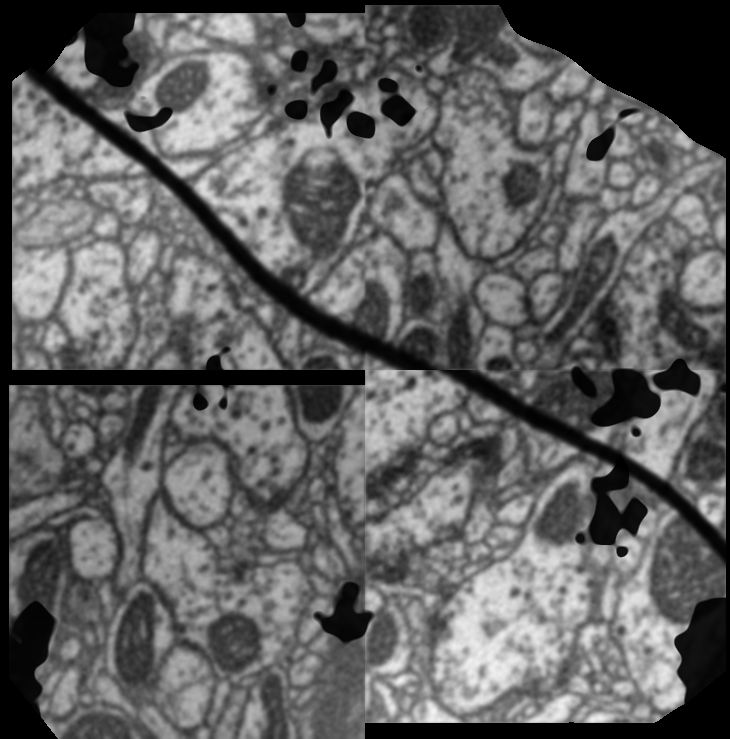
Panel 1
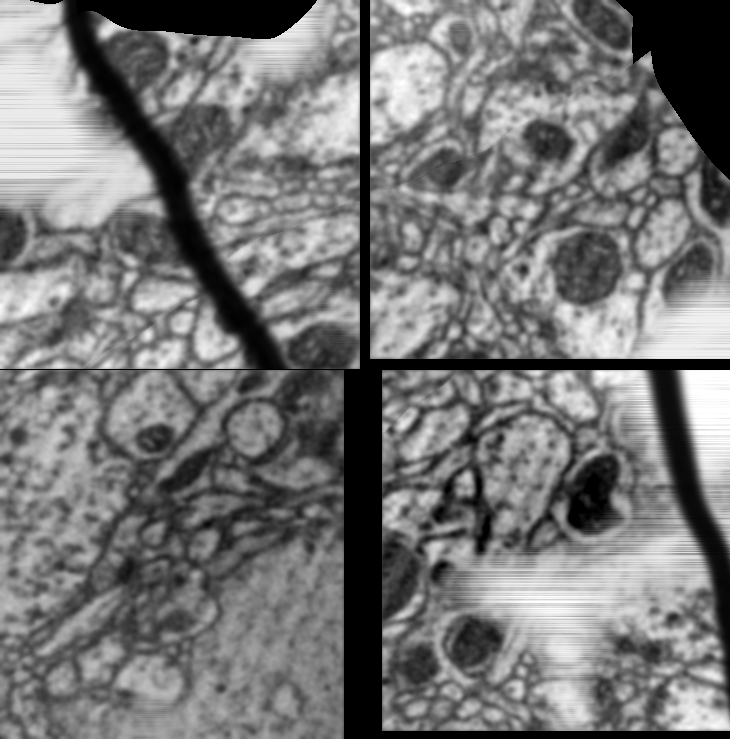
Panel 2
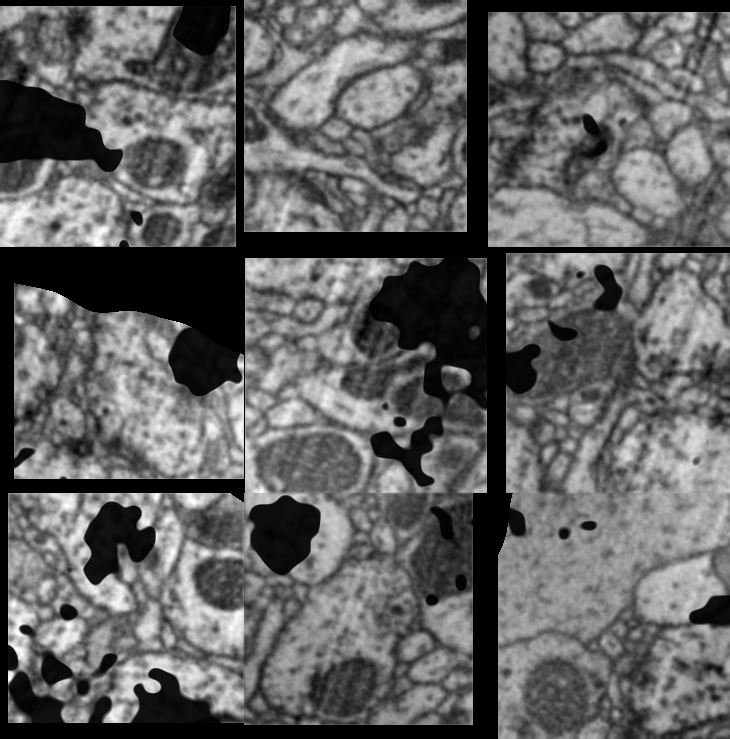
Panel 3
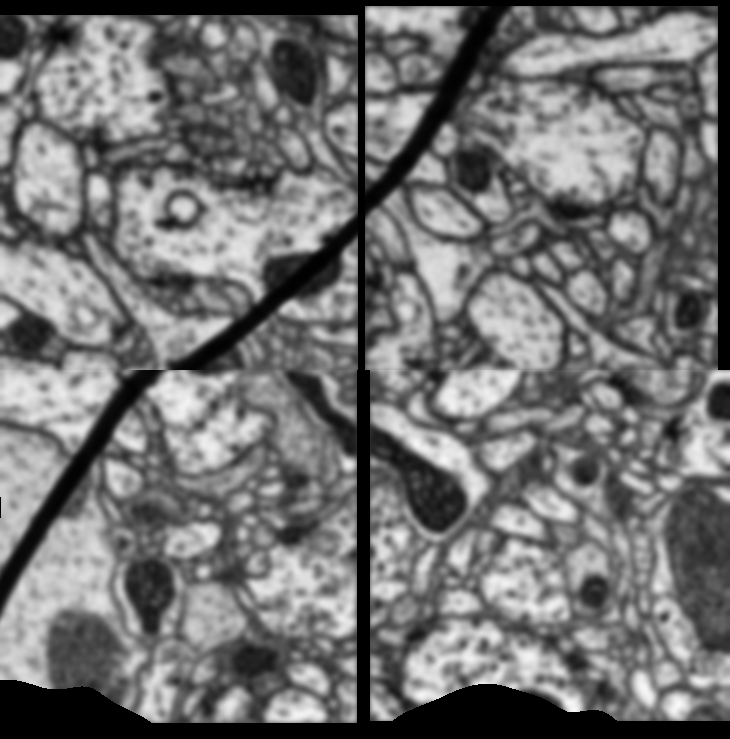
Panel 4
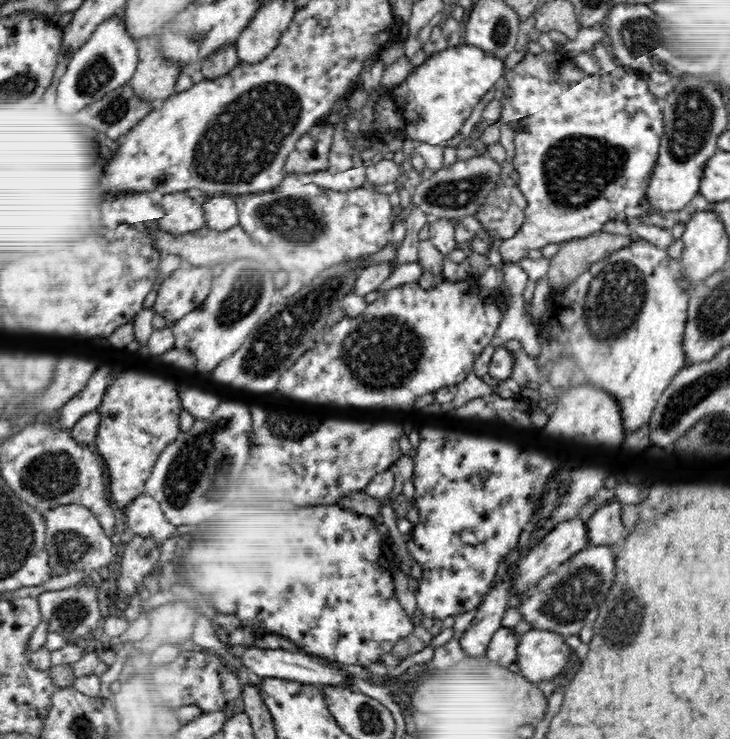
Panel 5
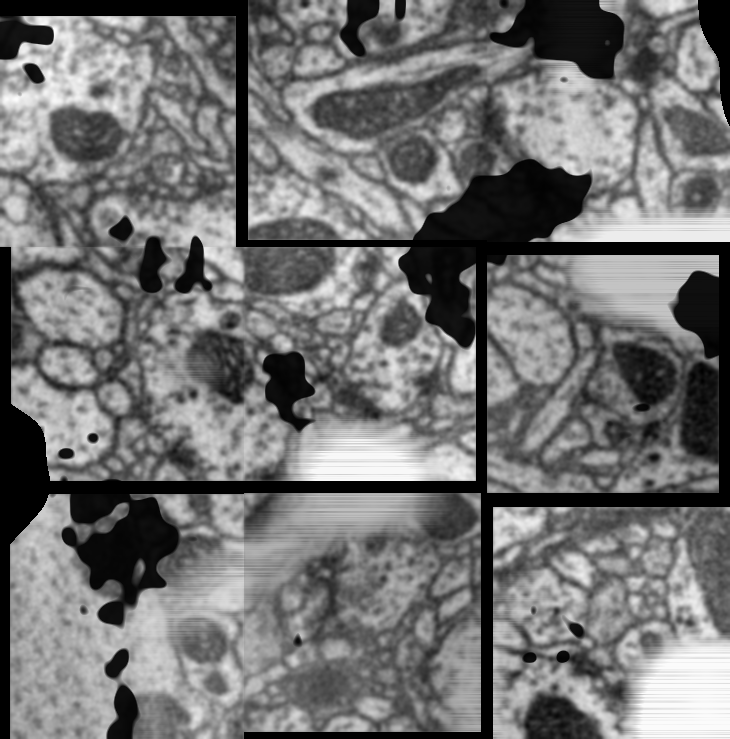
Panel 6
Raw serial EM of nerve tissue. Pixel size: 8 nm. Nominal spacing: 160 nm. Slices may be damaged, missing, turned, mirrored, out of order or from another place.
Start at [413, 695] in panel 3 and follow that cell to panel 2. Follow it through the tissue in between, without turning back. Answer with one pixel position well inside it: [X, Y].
[440, 429]

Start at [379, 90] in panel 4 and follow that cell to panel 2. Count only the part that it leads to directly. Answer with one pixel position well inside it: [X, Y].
[236, 211]

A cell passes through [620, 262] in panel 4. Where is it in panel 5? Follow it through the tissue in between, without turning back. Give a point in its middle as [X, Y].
[37, 370]

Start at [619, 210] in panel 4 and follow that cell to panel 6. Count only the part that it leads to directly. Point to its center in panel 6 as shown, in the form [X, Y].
[626, 211]

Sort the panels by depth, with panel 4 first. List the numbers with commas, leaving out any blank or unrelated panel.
4, 6, 5, 2, 1, 3

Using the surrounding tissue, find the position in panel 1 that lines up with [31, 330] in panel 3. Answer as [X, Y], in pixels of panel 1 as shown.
[199, 48]

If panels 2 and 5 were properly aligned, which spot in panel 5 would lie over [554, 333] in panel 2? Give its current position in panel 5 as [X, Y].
[577, 379]

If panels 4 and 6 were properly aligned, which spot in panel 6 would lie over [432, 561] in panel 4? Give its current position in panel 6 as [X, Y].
[442, 569]

